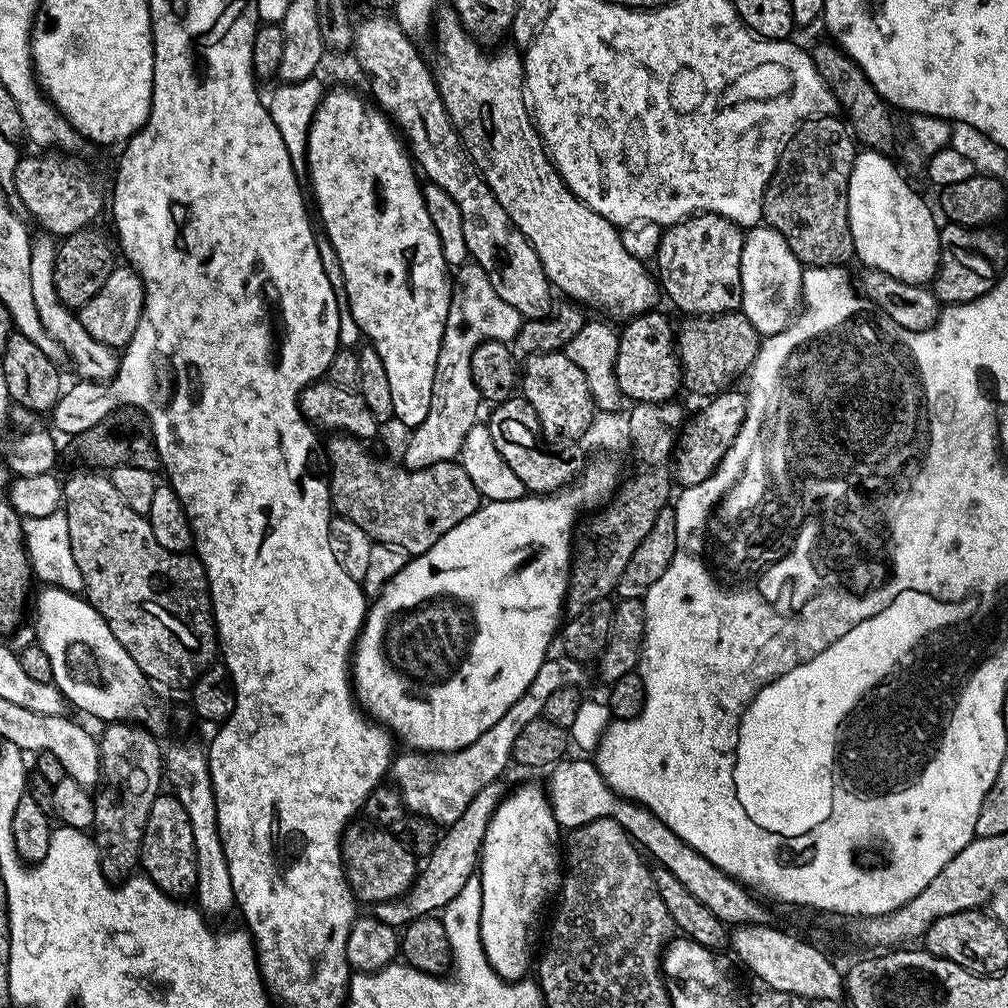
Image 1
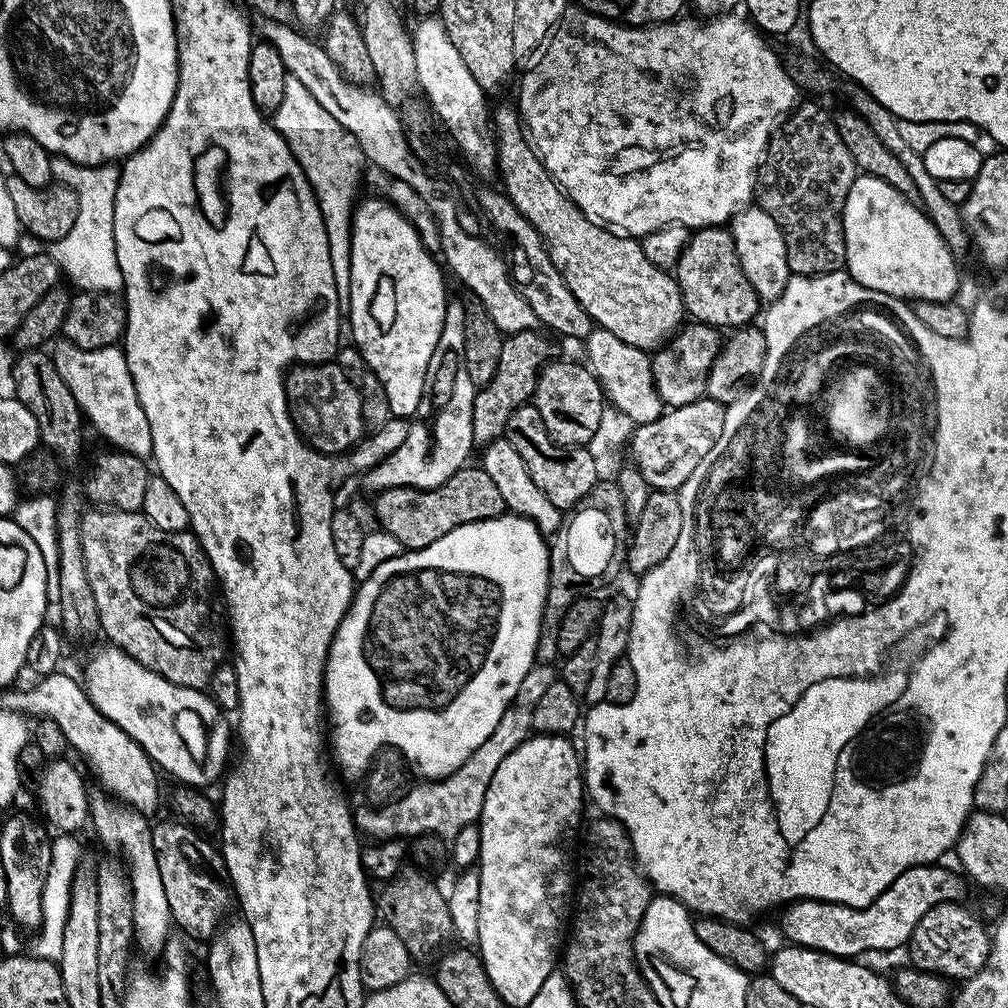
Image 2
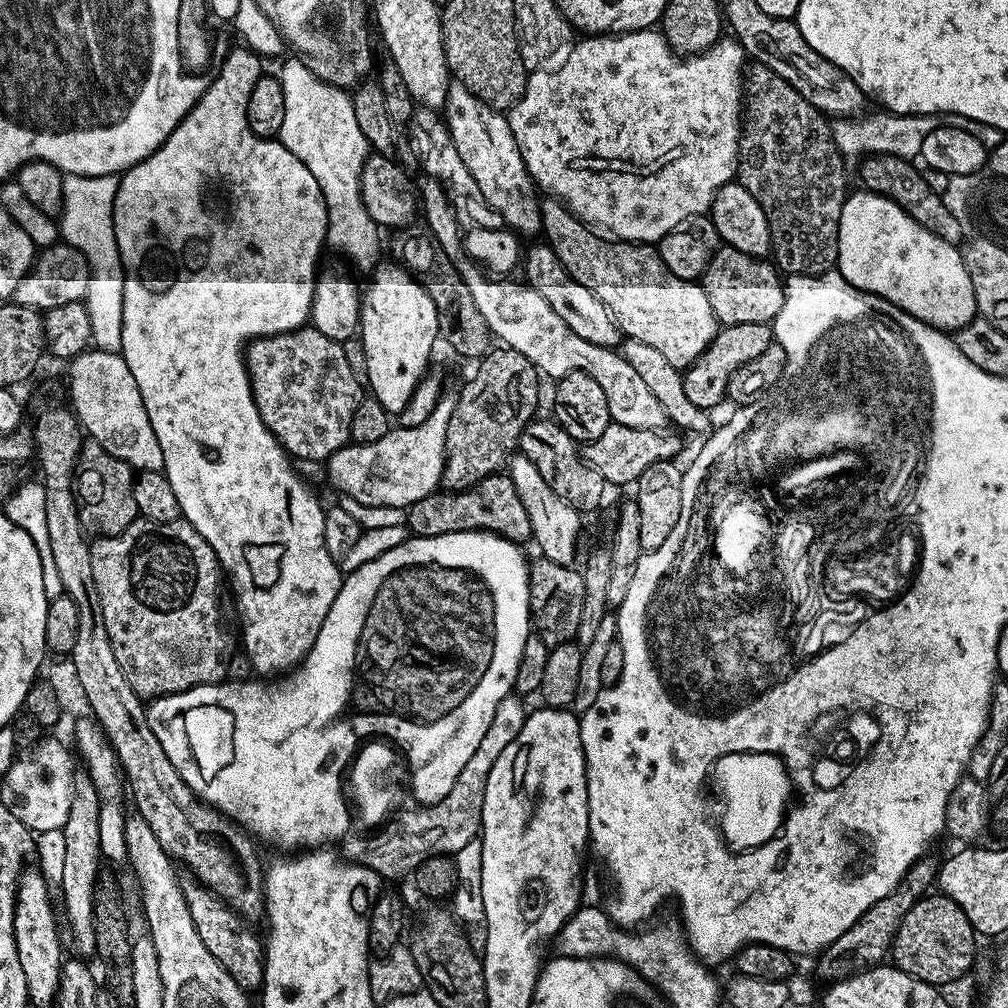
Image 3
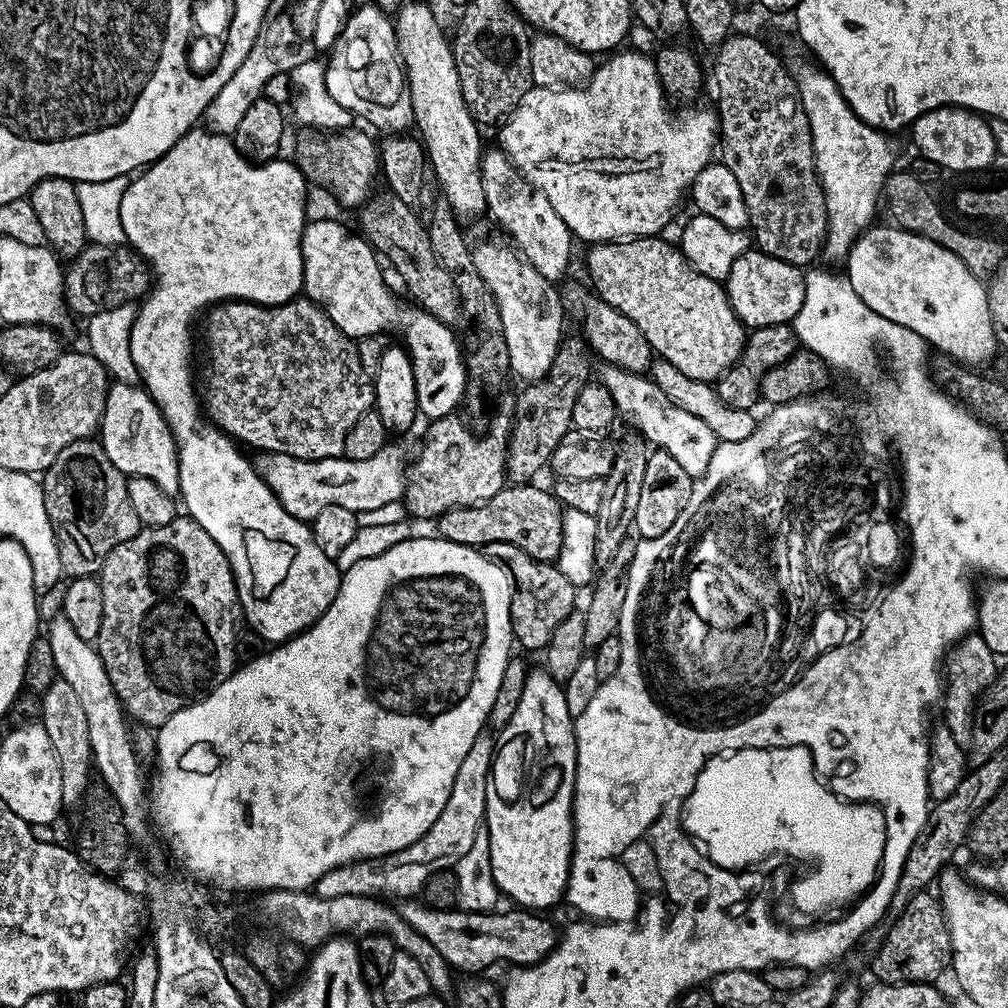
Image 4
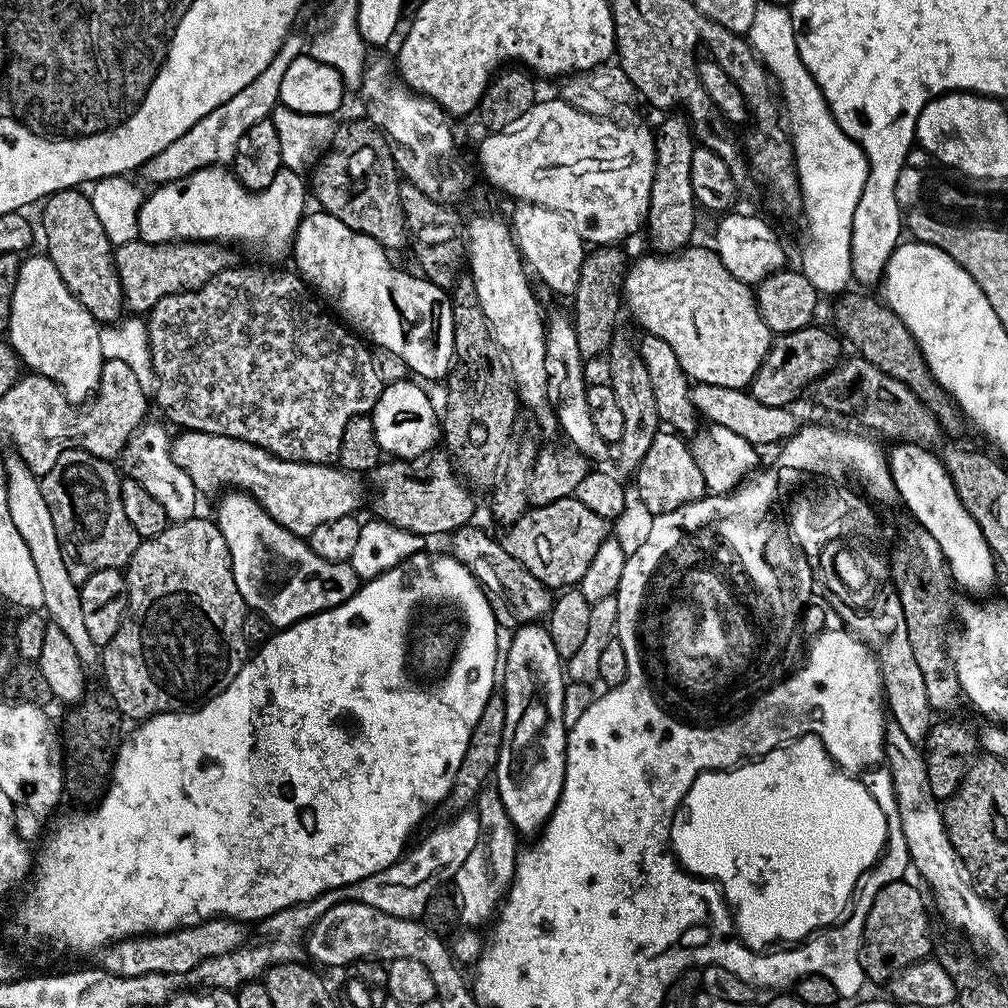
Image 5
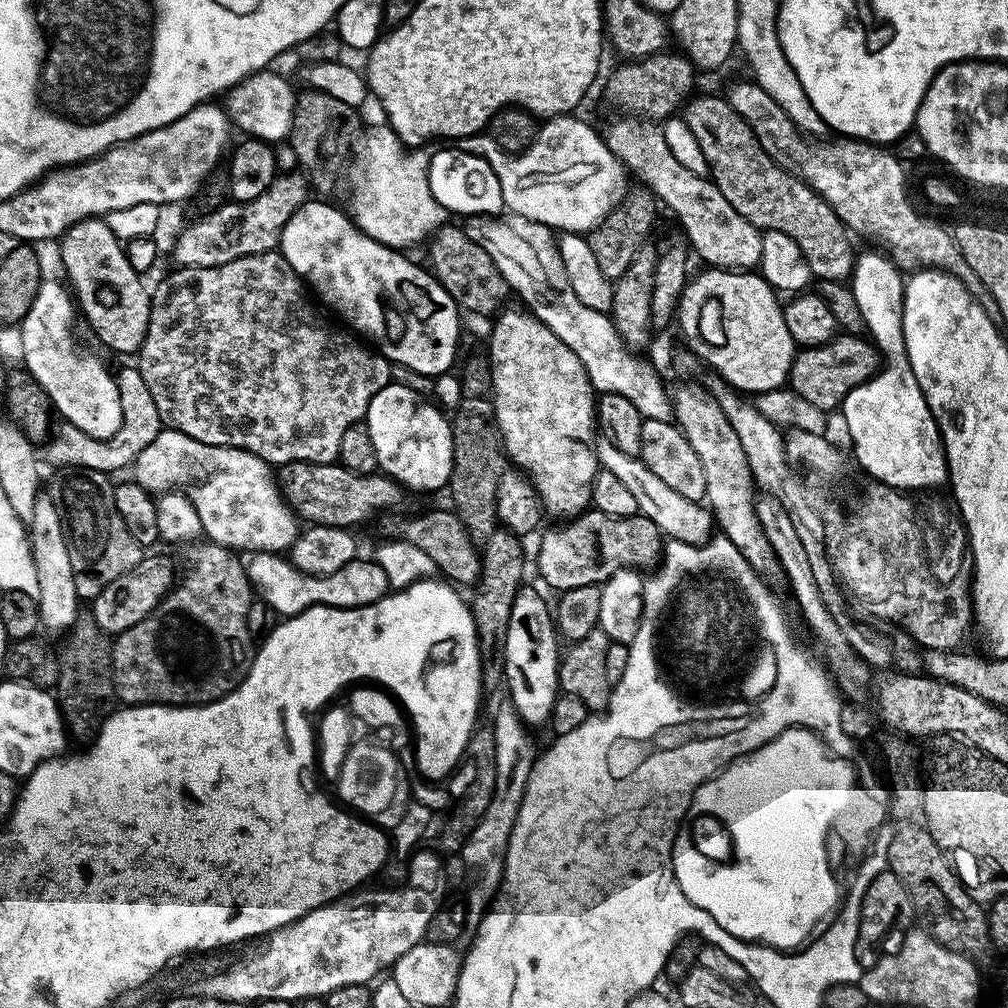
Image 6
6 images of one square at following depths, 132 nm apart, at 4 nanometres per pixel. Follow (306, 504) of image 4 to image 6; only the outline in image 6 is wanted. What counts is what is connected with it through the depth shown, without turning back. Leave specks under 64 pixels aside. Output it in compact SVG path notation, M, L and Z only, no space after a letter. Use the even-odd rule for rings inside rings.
M165 427L131 465L135 483L153 494L183 490L202 518L203 535L237 553L284 554L302 531L301 521L280 491L273 465L241 448L210 446Z

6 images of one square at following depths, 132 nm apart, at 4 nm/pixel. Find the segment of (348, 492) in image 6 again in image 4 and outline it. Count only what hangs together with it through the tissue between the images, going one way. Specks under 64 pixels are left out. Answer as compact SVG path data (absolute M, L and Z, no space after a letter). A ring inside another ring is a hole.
M511 407L504 408L492 420L492 429L485 436L475 436L462 421L459 415L443 416L431 421L428 428L428 441L424 449L416 456L416 461L411 461L404 477L404 495L402 504L408 507L409 517L417 516L420 520L435 521L437 516L446 514L450 510L478 506L494 494L498 494L506 487L506 473L508 470L508 435L512 433Z

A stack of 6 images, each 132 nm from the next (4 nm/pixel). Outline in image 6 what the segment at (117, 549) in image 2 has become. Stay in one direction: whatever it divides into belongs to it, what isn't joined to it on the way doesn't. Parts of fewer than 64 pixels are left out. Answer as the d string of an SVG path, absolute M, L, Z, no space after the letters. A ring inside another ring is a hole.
M211 542L189 543L183 552L188 569L182 572L172 591L149 616L142 618L142 622L115 637L112 645L112 681L116 687L116 699L121 705L212 704L223 696L229 696L252 668L254 641L248 629L248 611L254 599L254 589L248 581L245 561L233 549Z

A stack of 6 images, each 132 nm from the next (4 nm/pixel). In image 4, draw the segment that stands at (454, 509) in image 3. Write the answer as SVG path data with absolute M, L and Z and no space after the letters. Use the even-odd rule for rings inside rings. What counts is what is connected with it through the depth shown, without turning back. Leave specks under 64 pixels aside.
M532 482L512 484L478 506L450 510L437 516L434 521L435 535L442 540L468 544L472 548L492 543L513 544L514 547L521 548L524 551L521 553L529 560L555 561L562 550L564 512L560 501L549 489L547 492L544 488L535 488L536 486Z

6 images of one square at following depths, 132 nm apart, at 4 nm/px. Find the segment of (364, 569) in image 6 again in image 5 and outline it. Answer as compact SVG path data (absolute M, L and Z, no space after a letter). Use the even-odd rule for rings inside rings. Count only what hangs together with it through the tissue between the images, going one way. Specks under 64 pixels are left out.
M228 490L224 494L214 519L230 550L238 594L242 594L251 611L261 612L273 629L289 628L307 616L337 608L358 591L362 581L351 563L318 558L305 537L296 536L274 522L274 518L270 518L264 507L248 493Z

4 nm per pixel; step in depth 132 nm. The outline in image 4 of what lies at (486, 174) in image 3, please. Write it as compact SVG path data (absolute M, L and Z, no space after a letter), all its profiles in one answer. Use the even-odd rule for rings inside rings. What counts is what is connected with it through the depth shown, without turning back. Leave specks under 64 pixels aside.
M493 146L480 157L480 173L482 174L482 190L486 194L487 211L508 231L513 245L520 256L528 260L530 266L538 270L543 278L553 282L565 279L568 263L572 260L572 244L574 237L571 230L558 218L558 210L550 206L550 198L534 187L512 164L512 159L504 149ZM561 279L561 280L560 280Z

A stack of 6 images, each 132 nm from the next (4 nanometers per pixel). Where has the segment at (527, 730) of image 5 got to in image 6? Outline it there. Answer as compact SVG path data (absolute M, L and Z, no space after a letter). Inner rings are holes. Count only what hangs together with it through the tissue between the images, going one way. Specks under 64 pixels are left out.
M521 587L514 598L514 610L510 610L510 630L506 630L506 650L504 651L504 684L512 697L510 703L525 725L547 725L552 718L552 707L560 686L560 658L562 648L556 645L558 629L554 623L554 612L534 589Z

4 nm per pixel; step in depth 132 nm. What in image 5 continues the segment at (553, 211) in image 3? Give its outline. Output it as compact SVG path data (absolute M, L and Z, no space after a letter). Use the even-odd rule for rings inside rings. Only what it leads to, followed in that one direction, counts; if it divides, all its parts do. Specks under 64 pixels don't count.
M689 246L679 254L647 254L627 265L623 303L651 335L662 338L693 381L747 389L774 339L749 285L722 266L711 247Z

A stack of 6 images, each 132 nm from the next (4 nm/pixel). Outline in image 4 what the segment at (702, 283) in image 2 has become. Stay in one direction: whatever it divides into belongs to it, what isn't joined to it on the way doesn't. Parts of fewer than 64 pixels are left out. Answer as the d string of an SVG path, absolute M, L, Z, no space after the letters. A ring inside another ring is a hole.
M749 250L736 259L734 266L730 266L730 274L723 281L723 286L734 314L745 329L751 330L762 326L792 324L806 298L804 278L805 273L797 265L782 262L759 250Z

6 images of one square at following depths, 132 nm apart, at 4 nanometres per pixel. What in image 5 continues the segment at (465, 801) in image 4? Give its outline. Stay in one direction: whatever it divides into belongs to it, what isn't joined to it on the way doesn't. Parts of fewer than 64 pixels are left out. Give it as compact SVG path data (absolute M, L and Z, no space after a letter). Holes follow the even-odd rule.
M475 811L460 812L453 818L452 824L444 824L436 828L416 849L405 851L399 860L395 860L386 870L378 870L378 874L370 874L370 878L362 878L362 882L354 882L345 888L335 888L323 892L312 900L290 906L263 921L262 928L268 931L268 937L257 944L245 942L242 947L230 950L226 954L218 954L214 958L206 958L192 972L187 973L186 980L192 986L211 986L225 990L235 990L241 984L251 984L263 977L271 964L287 964L305 959L305 937L310 928L335 904L353 900L374 906L396 918L412 919L423 917L426 902L430 894L437 888L447 885L455 877L456 872L470 858L470 850L480 837L480 818Z

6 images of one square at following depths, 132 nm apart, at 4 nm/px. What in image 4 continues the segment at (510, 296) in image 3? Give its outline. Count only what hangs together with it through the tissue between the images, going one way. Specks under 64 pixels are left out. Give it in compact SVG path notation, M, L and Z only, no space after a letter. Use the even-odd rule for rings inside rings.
M604 364L601 367L599 383L610 390L610 398L614 398L617 413L624 416L633 424L635 431L648 441L649 445L655 446L659 451L670 454L682 465L682 470L692 477L701 476L710 463L717 446L716 435L702 418L694 418L686 410L682 410L657 386L656 381L644 374L627 372L619 368L617 364Z

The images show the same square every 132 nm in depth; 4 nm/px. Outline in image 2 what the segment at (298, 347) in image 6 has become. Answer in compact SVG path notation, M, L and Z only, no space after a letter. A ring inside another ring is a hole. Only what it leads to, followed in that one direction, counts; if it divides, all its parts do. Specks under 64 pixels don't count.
M336 363L295 365L288 369L284 377L284 389L288 399L288 413L292 416L294 426L299 430L305 444L309 444L314 450L322 454L343 454L365 435L360 389L348 381L346 374L342 374Z

